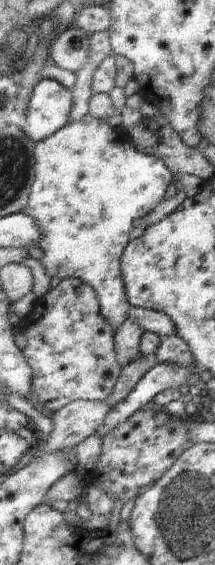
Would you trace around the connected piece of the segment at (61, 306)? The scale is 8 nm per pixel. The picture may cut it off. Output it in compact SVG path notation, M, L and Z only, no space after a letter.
M80 278L62 279L44 296L43 302L42 316L23 333L28 345L22 353L34 368L33 392L41 406L52 413L78 400L105 401L113 408L158 363L156 355L149 355L122 368L116 351L116 334L102 314L96 290Z

